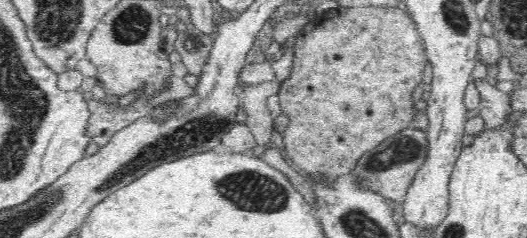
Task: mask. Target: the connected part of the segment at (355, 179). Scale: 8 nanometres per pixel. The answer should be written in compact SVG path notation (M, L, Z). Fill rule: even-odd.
M406 127L392 136L383 138L369 150L362 151L351 164L352 168L348 170L348 175L352 176L352 183L354 183L356 188L362 191L372 192L390 205L401 204L404 200L406 190L408 190L411 183L415 180L415 176L419 172L422 164L424 164L426 157L427 136L425 135L425 131L415 127Z

